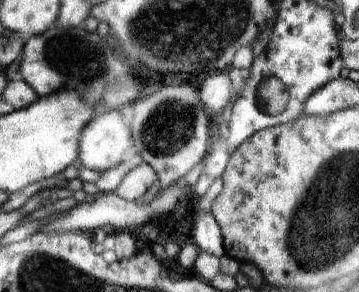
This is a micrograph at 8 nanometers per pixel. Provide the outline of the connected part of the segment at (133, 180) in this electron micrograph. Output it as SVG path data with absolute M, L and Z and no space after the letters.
M144 162L123 176L115 193L123 200L143 200L143 195L157 179L157 173Z

